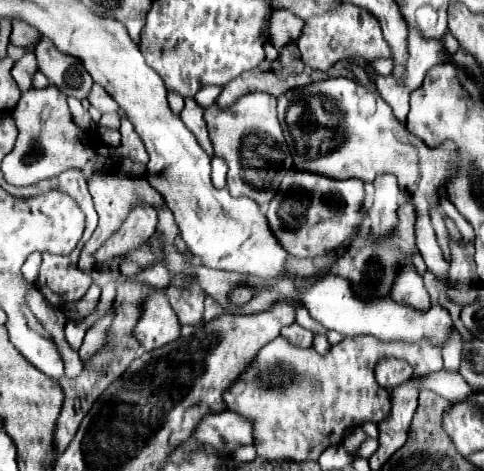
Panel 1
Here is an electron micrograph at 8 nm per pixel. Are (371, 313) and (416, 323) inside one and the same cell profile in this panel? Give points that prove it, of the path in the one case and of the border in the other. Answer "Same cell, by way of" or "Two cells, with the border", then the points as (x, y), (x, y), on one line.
Same cell, by way of (393, 324)

